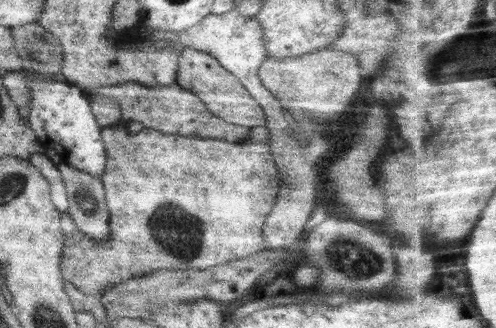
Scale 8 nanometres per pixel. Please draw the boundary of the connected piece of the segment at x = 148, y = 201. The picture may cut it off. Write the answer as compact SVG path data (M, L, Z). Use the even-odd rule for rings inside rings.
M134 121L128 127L122 124L114 124L109 127L102 127L102 142L104 143L105 151L107 152L106 170L102 174L101 181L103 182L106 205L109 209L111 226L111 236L106 240L106 243L93 243L93 241L82 235L72 223L72 220L65 213L61 216L60 225L63 228L63 245L62 261L61 261L61 276L78 287L80 291L86 295L92 295L102 298L108 290L114 285L122 283L132 278L140 277L158 269L166 270L188 270L198 269L205 270L213 268L220 264L227 264L232 260L242 259L247 256L252 256L258 251L264 251L266 248L261 236L261 229L266 221L266 216L270 214L275 204L275 198L278 196L278 183L280 177L278 168L274 164L273 153L270 152L270 147L266 143L238 143L232 144L223 140L204 139L189 134L178 134L177 132L164 133L151 128L146 128L141 122Z

